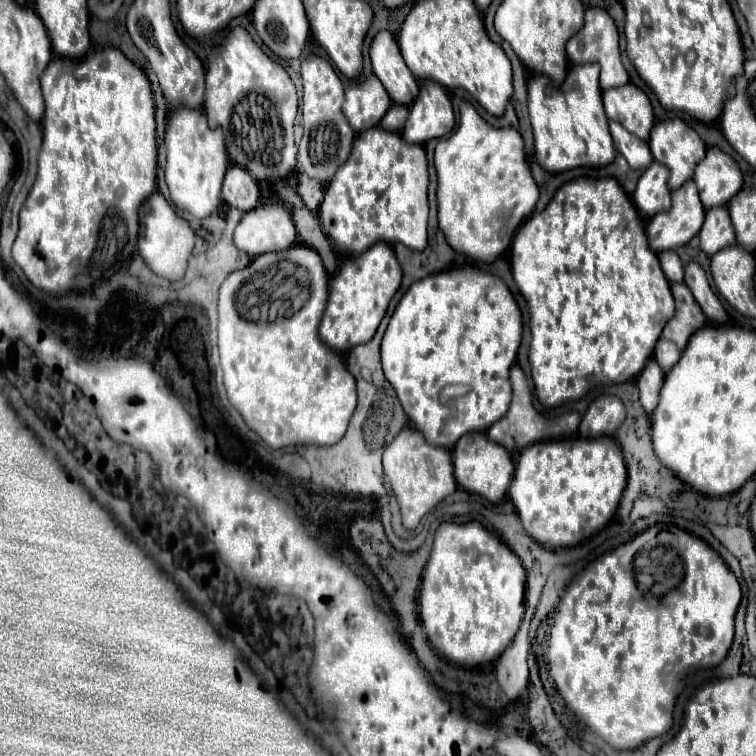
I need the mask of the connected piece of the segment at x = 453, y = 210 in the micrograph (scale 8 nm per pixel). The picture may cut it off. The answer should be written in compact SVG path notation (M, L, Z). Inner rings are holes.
M463 103L459 127L441 137L435 147L433 165L437 175L437 225L445 235L445 241L457 253L463 253L469 259L493 263L509 249L517 227L531 215L539 199L539 189L525 161L523 139L519 131L513 127L493 129L479 117L477 109L471 103Z

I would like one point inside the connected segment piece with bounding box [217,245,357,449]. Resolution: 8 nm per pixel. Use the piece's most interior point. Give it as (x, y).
(290, 388)

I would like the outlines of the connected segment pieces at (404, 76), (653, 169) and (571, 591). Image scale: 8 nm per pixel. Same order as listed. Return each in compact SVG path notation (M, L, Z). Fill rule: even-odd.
M379 31L373 37L369 57L373 73L383 83L391 101L411 107L413 99L417 99L419 85L405 61L401 59L401 51L389 31Z
M653 161L639 177L633 191L633 205L643 219L651 219L657 211L667 211L671 203L671 189L667 187L669 171L665 165Z
M653 525L645 533L637 535L633 541L617 547L615 551L599 557L593 561L581 575L573 579L573 583L565 589L565 595L561 597L559 609L555 613L555 623L551 627L551 641L549 641L549 673L555 681L557 691L565 699L567 707L593 731L597 733L605 743L609 743L617 751L631 751L637 749L641 743L659 737L667 733L673 725L673 707L677 695L683 691L685 677L695 669L707 669L717 667L733 641L733 619L737 605L741 601L741 589L735 579L735 575L727 569L723 559L701 539L691 537L687 531L675 527L675 525Z

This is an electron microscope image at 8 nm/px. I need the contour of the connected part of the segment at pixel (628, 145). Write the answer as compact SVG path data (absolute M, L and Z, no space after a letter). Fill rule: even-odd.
M609 121L609 131L613 137L615 149L627 159L631 169L645 169L653 161L649 145L637 137L629 135L629 131L625 131L625 127L621 127L621 123Z

